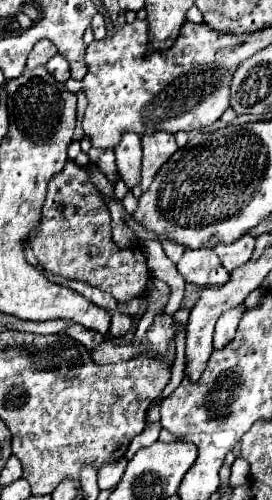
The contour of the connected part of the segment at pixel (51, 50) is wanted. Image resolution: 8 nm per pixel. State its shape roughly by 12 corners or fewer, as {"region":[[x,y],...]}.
{"region":[[40,39],[28,55],[26,69],[36,69],[58,53],[56,45]]}

